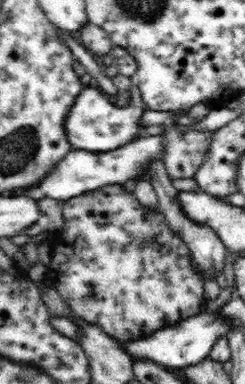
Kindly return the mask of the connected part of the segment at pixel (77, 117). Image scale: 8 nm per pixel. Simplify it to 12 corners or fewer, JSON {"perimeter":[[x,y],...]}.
{"perimeter":[[132,79],[119,107],[88,85],[65,118],[71,147],[117,150],[136,141],[147,109]]}

